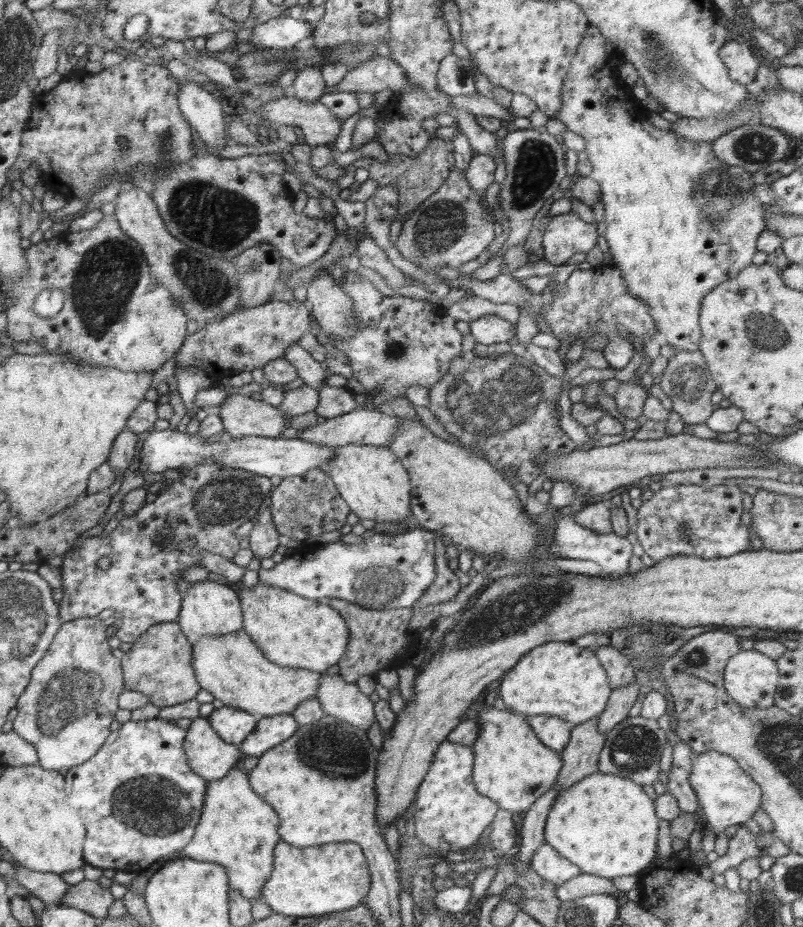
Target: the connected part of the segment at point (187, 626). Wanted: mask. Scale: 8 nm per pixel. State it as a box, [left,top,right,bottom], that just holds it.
[176,579,243,646]

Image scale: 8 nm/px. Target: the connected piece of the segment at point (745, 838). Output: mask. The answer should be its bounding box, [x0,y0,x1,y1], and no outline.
[708,825,759,874]

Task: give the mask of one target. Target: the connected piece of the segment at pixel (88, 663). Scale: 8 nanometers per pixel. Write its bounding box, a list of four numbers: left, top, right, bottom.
[12,616,124,771]

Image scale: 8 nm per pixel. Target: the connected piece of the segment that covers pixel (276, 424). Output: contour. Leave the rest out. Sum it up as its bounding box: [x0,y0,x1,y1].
[219,391,287,438]

